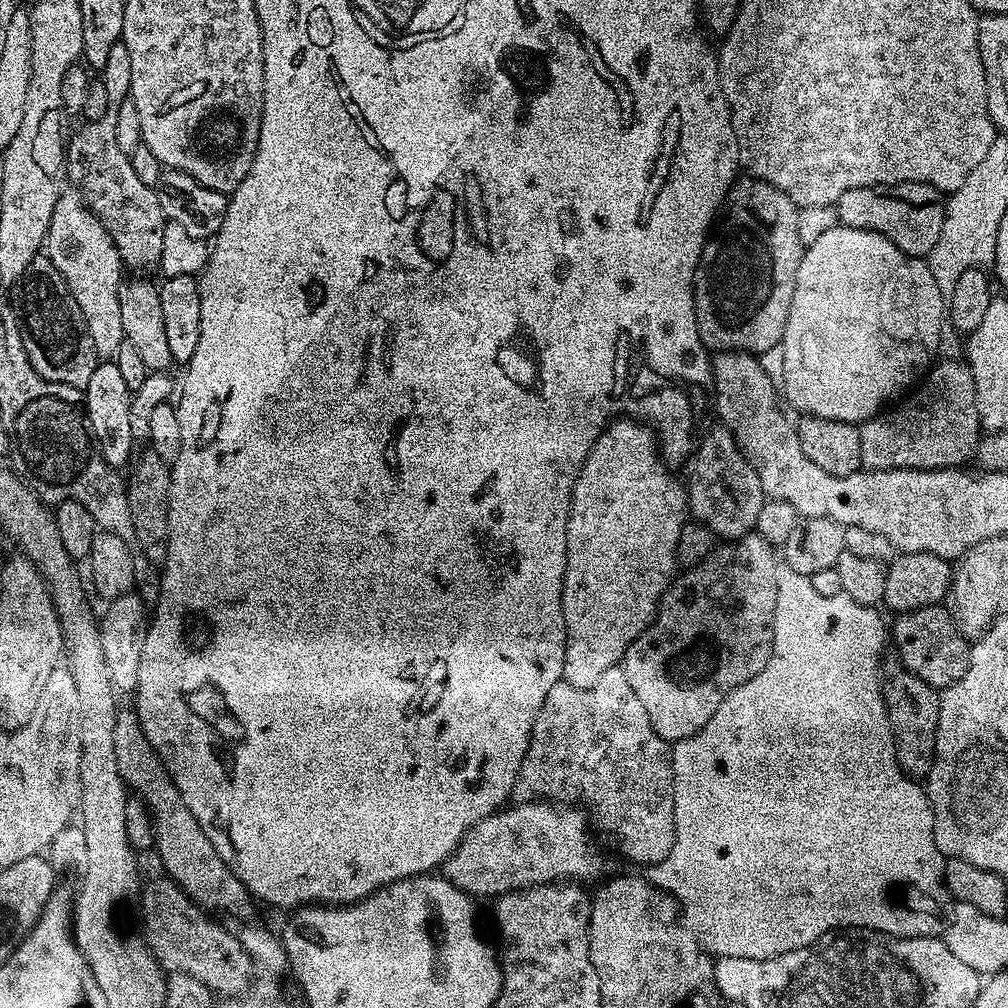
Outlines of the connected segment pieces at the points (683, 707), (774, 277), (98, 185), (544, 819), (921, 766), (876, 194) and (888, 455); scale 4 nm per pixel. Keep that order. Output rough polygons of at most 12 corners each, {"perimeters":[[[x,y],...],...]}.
{"perimeters":[[[755,530],[669,584],[622,667],[685,740],[774,650]],[[737,179],[696,265],[709,350],[784,339],[798,205]],[[111,115],[66,144],[76,179],[128,268],[162,258],[161,193],[134,174]],[[579,807],[482,818],[442,865],[473,898],[603,870]],[[899,662],[882,672],[905,776],[936,757],[941,693]],[[929,184],[846,190],[843,227],[876,232],[906,255],[931,254],[946,200]],[[944,360],[859,425],[865,469],[959,468],[982,429]]]}

